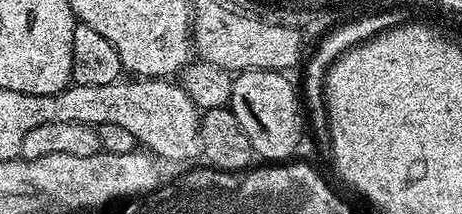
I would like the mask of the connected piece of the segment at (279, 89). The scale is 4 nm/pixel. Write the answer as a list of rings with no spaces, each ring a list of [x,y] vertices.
[[[242,70],[232,79],[230,109],[249,137],[254,154],[272,164],[291,159],[300,146],[300,137],[306,134],[302,98],[288,77],[278,70]]]

